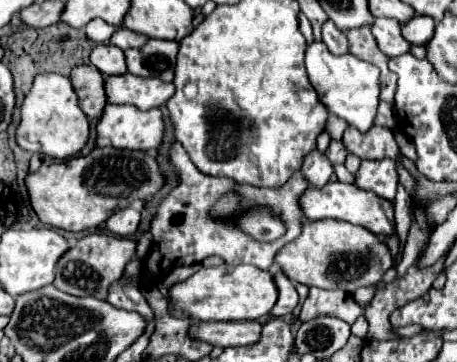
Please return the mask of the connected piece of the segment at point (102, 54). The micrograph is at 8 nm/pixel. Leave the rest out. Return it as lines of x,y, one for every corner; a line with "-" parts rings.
99,45
91,51
91,63
105,75
123,75
127,73
125,55
113,45

